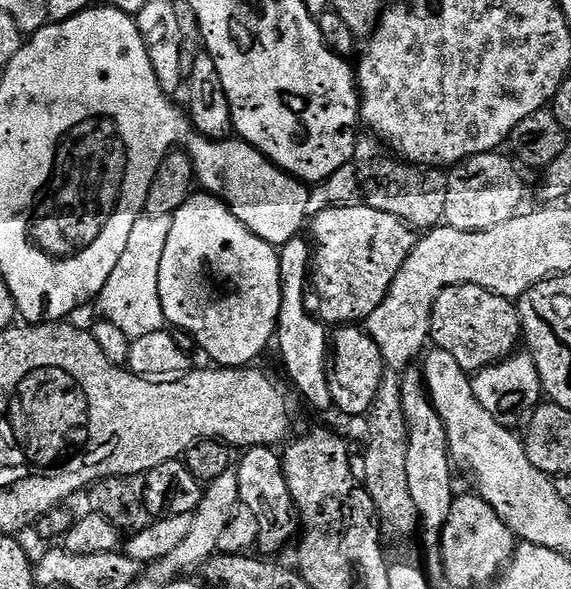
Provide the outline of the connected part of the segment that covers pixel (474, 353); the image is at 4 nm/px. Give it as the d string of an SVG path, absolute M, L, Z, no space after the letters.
M493 294L481 296L481 300L474 301L469 308L462 309L453 318L452 325L444 336L443 347L452 352L454 358L458 358L458 366L462 366L469 374L475 374L476 371L479 373L485 366L503 361L507 357L504 355L522 340L521 319L517 305L506 297Z

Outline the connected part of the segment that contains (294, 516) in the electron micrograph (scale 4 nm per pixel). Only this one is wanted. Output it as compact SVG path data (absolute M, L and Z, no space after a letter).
M268 446L250 448L243 453L244 465L238 473L243 484L242 504L247 511L258 518L260 538L259 551L280 552L288 544L288 539L298 532L298 509L288 489L288 480L284 477L284 465L279 455L275 456Z

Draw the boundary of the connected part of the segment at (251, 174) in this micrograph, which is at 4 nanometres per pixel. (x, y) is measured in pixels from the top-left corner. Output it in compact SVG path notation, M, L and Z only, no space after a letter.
M196 134L196 137L192 140L192 145L189 146L188 152L192 155L192 162L196 166L197 170L201 172L202 175L208 176L212 172L212 168L217 168L220 171L220 180L224 183L224 196L223 199L226 201L229 208L231 208L232 213L234 213L244 225L249 228L255 236L258 238L262 238L267 242L267 244L271 244L273 246L283 246L285 244L290 243L292 240L297 239L301 235L300 231L305 231L306 225L310 220L310 212L308 216L308 192L303 183L297 180L296 177L288 175L287 172L282 168L276 167L275 164L272 163L271 160L268 159L267 156L264 155L263 151L259 147L251 148L248 144L228 144L229 142L213 142L209 137L203 134Z

